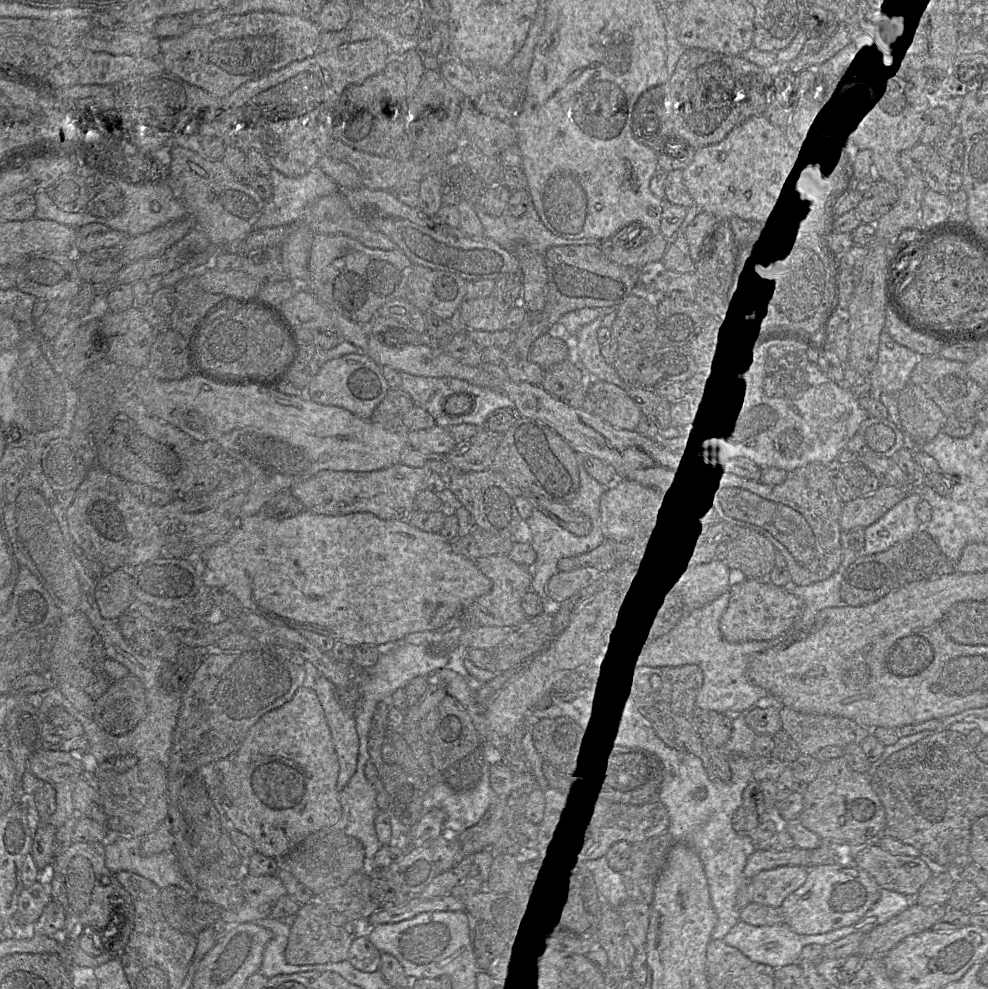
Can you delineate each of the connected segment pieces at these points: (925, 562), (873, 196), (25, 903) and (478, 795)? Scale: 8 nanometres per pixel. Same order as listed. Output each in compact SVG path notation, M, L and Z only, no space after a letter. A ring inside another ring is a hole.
M921 528L909 539L883 552L864 556L858 553L844 573L840 596L847 606L864 606L907 584L950 574L955 570L956 562L949 559L930 534Z
M874 178L854 209L861 224L875 224L894 205L898 193L899 187L881 178Z
M40 881L25 888L18 900L16 919L24 925L34 925L45 907L52 901L50 891Z
M485 761L479 782L474 788L464 792L454 791L445 782L433 782L424 794L425 812L443 810L446 814L443 829L452 829L458 833L478 823L493 799L498 797L490 783L490 766Z

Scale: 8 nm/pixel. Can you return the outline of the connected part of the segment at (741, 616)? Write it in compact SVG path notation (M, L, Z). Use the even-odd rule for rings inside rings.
M754 578L733 579L727 590L729 600L720 618L720 631L729 643L776 638L788 631L801 614L801 600L771 583Z

